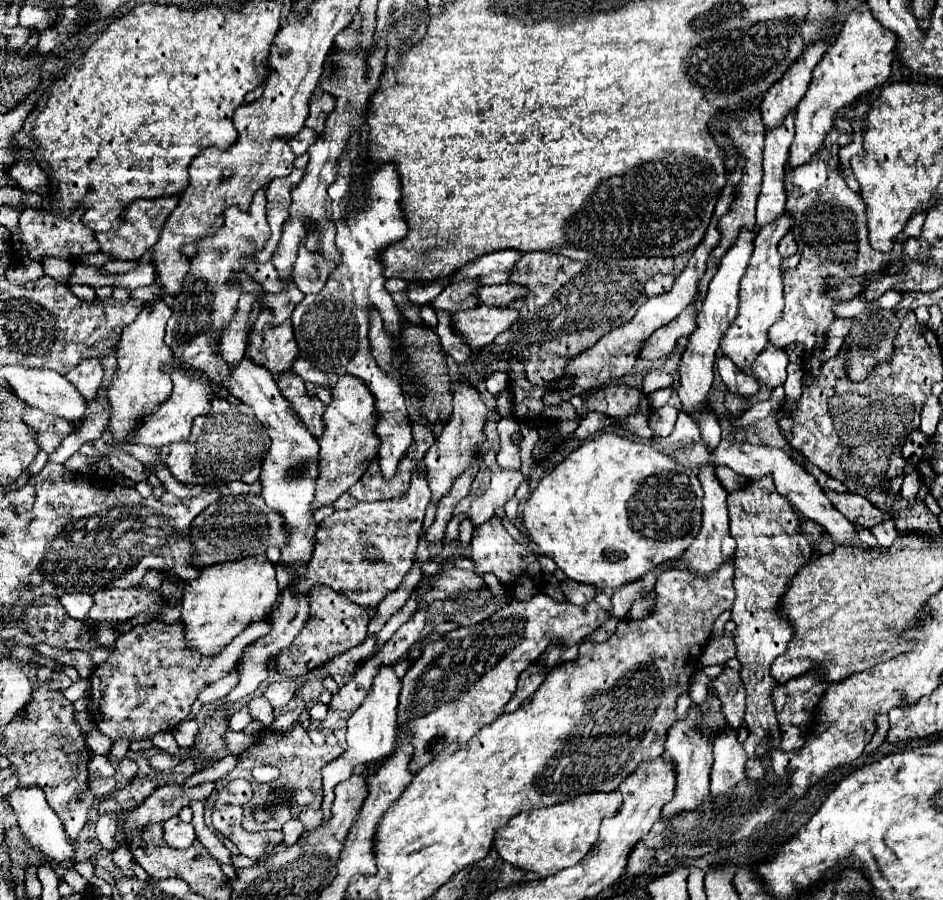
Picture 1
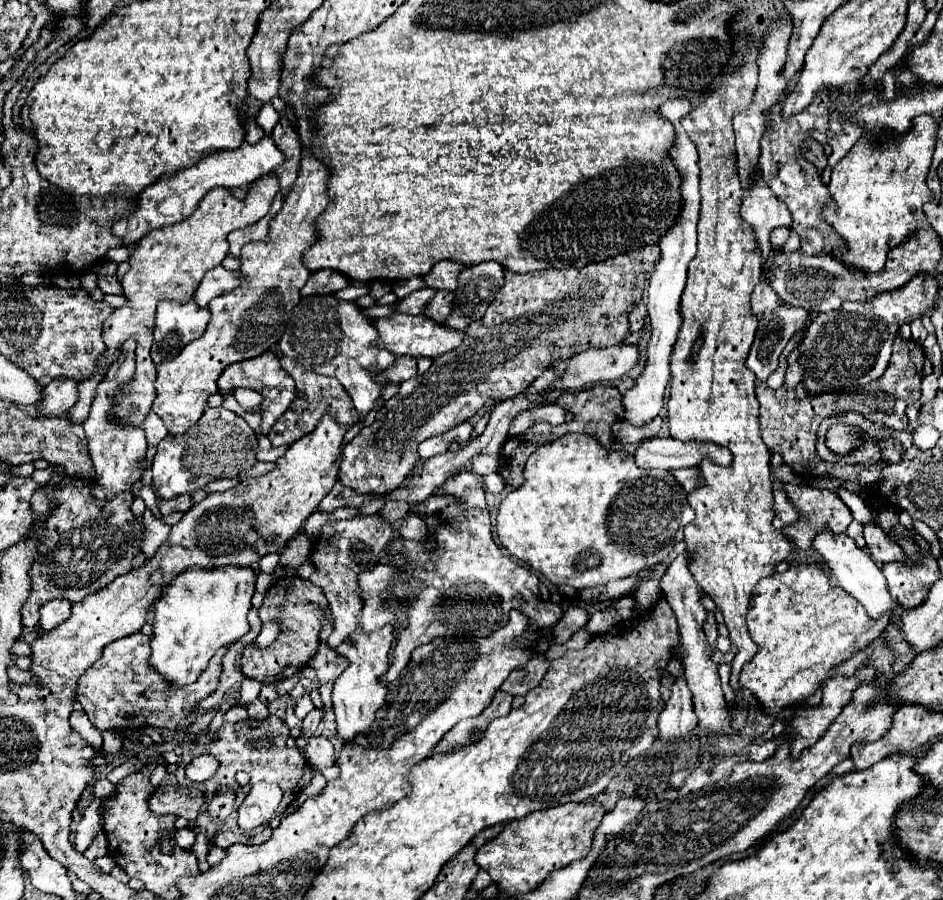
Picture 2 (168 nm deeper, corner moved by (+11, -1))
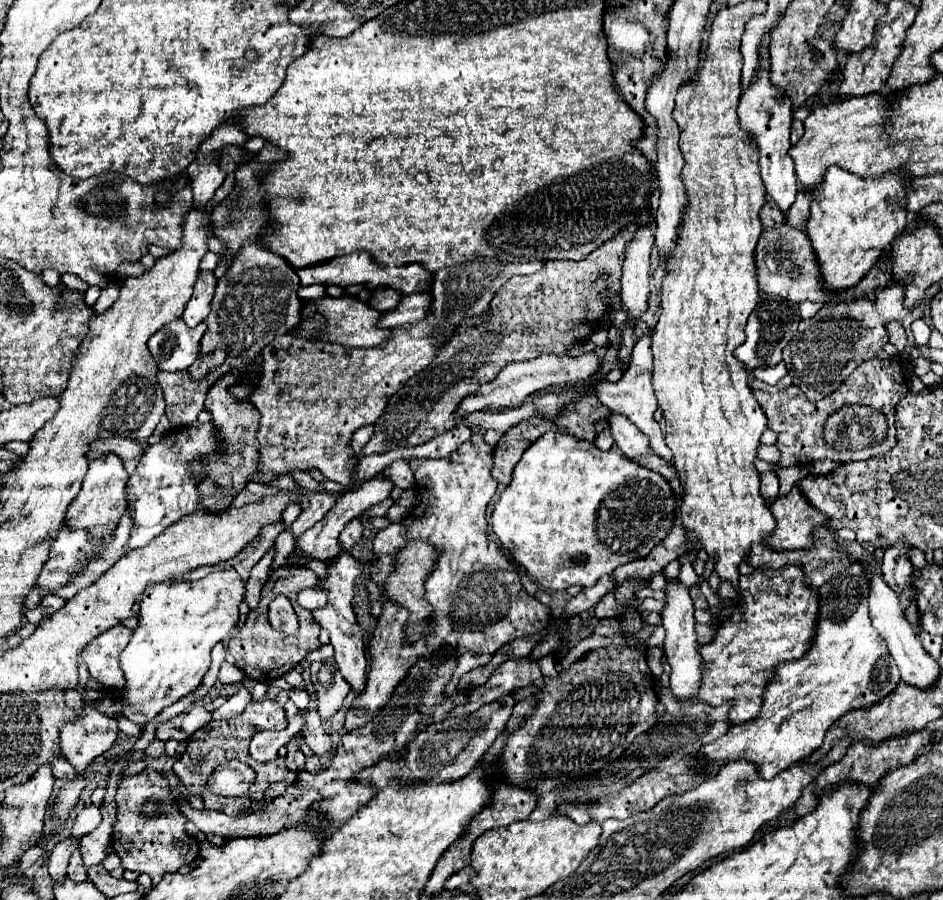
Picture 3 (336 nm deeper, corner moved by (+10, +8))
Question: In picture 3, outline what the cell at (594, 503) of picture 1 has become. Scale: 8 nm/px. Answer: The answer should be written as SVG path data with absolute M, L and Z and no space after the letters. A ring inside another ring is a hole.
M548 431L524 451L510 485L494 503L490 519L496 537L510 551L514 561L520 563L540 587L560 591L570 585L592 587L602 575L612 573L616 567L646 557L676 525L674 509L674 493L668 481L656 471L628 461L618 451L600 451L590 441Z

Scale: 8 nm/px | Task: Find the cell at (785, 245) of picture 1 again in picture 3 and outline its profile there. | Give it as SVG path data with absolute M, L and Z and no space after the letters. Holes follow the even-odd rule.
M766 199L760 209L760 221L764 227L780 227L784 225L784 215L774 207L774 203L770 203L770 199Z

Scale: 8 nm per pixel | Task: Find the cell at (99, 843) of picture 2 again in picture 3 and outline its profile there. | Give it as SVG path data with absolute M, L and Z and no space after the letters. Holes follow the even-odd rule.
M74 851L72 857L70 857L70 865L68 865L68 877L72 877L74 883L82 883L86 881L86 869L84 869L84 863L82 863L82 853L80 851Z

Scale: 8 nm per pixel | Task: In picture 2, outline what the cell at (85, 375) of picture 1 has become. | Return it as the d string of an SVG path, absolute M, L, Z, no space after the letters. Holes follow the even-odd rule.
M51 380L45 386L45 394L43 394L43 402L39 404L39 410L45 416L59 416L69 412L77 400L79 400L79 390L75 380Z

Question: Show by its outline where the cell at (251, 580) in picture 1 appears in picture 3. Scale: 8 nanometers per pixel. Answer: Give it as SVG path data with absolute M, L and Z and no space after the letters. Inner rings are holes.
M214 571L192 583L156 583L146 587L138 611L138 627L120 655L124 671L122 715L144 727L164 707L198 689L210 669L212 647L234 633L244 581L236 571Z

